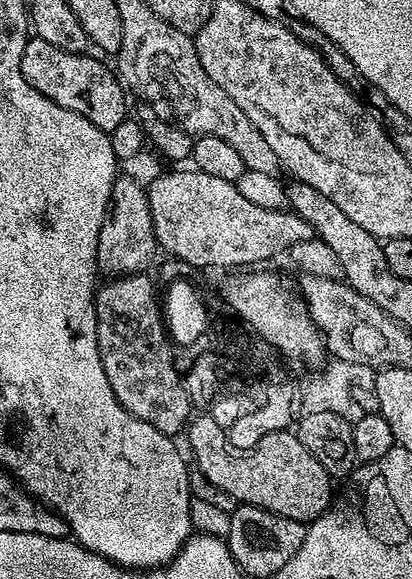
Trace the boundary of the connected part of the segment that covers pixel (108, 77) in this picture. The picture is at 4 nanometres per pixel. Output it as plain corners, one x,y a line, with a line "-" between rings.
32,37
29,38
26,49
22,49
22,61
20,62
22,77
26,77
28,84
38,93
42,93
42,97
50,97
50,101
62,105
62,109
70,109
70,113
78,113
78,117
86,117
90,125
110,133
118,129
118,125
122,125
122,121
129,114
128,103
124,100
126,88
118,78
117,72
109,64
108,68
106,64
99,63
90,56
91,54
88,53
82,55
66,53
62,49
54,49
54,45
49,45
47,41

